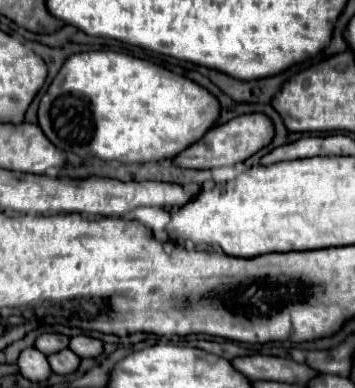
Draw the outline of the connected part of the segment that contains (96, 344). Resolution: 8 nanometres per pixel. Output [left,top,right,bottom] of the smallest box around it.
[69,336,103,358]

